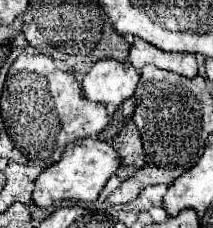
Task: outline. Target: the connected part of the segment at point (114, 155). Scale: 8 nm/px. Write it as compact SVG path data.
M84 138L78 140L76 144L68 146L62 158L46 168L38 178L36 178L36 188L34 188L34 202L40 208L48 208L58 200L84 200L84 202L94 202L108 182L108 178L118 170L120 166L120 156L118 152L104 140L98 138Z

